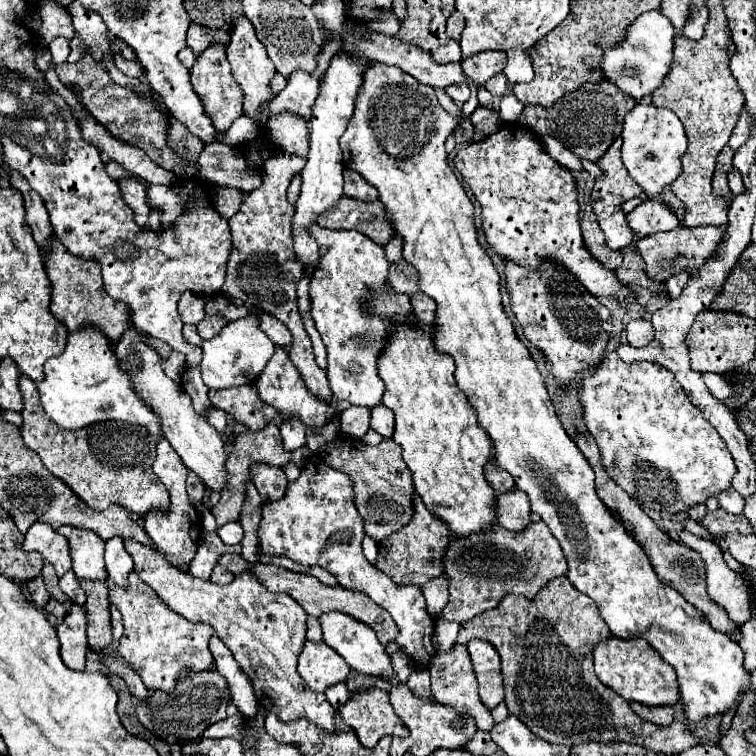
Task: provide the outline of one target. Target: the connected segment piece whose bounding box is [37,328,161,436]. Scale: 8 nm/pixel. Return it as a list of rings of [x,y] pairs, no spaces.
[[[85,328],[69,334],[67,348],[61,356],[45,362],[45,378],[37,390],[47,416],[65,430],[79,430],[103,420],[127,420],[145,426],[151,434],[161,436],[159,418],[133,392],[129,376],[121,370],[115,346],[97,330]]]

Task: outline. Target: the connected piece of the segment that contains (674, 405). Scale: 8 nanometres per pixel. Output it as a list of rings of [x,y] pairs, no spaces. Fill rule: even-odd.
[[[609,352],[595,374],[587,376],[579,388],[579,400],[585,412],[589,434],[599,444],[607,474],[641,506],[657,512],[681,514],[693,504],[705,504],[709,496],[719,496],[731,486],[737,472],[733,458],[719,438],[719,432],[689,402],[687,394],[667,368],[651,362],[627,364]]]

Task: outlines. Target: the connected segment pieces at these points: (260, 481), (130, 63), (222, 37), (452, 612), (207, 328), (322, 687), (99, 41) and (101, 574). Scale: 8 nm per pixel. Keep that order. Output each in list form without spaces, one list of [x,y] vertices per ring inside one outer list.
[[[253,464],[251,466],[251,476],[253,484],[265,502],[273,502],[283,498],[287,490],[287,478],[281,468],[275,466],[265,466],[265,464]]]
[[[115,54],[115,64],[117,68],[127,74],[127,76],[133,76],[133,78],[143,78],[143,66],[139,60],[123,60],[119,54]]]
[[[191,24],[189,32],[187,32],[187,46],[193,48],[195,56],[199,56],[203,50],[207,50],[207,46],[213,46],[213,44],[221,44],[227,48],[229,40],[231,40],[229,32],[205,28],[201,24]]]
[[[533,522],[521,532],[507,532],[495,526],[489,532],[469,538],[453,538],[443,556],[445,574],[449,574],[449,602],[441,610],[445,622],[463,624],[487,610],[493,610],[505,594],[535,598],[549,580],[567,574],[563,550],[545,522]]]
[[[205,316],[199,324],[197,324],[197,330],[199,330],[199,336],[203,340],[211,340],[213,336],[217,336],[221,332],[221,328],[227,324],[227,320],[223,316]]]
[[[305,642],[305,648],[299,656],[299,676],[313,692],[325,692],[329,686],[335,686],[347,678],[351,668],[339,654],[335,654],[323,642]]]
[[[79,2],[69,4],[67,10],[69,10],[69,14],[73,18],[73,26],[77,30],[77,36],[71,40],[71,54],[69,54],[67,62],[77,62],[85,54],[85,46],[89,46],[97,64],[103,66],[101,56],[109,50],[105,22],[99,18],[99,14],[85,10]]]
[[[61,526],[57,528],[57,532],[69,540],[73,572],[77,574],[77,578],[107,580],[107,570],[103,564],[105,542],[95,532],[73,526]]]

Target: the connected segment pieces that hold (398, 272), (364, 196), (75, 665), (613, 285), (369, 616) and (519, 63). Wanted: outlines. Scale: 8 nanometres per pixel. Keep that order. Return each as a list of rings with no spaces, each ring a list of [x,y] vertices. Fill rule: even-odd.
[[[393,262],[389,264],[389,286],[399,294],[419,292],[419,274],[407,262]]]
[[[345,168],[343,170],[343,178],[345,178],[345,194],[347,196],[363,200],[363,202],[375,202],[375,200],[379,200],[377,190],[371,184],[367,184],[357,172]]]
[[[71,604],[65,620],[57,626],[57,638],[61,642],[61,658],[65,666],[71,670],[85,668],[85,654],[87,654],[87,620],[85,608]]]
[[[513,122],[513,124],[503,124],[503,126],[499,128],[499,132],[491,134],[489,138],[485,138],[485,140],[481,140],[481,142],[473,142],[473,144],[465,146],[463,150],[459,150],[459,152],[457,152],[457,160],[453,160],[453,164],[455,164],[455,168],[461,172],[463,180],[469,184],[473,196],[479,200],[481,210],[483,210],[483,230],[485,230],[485,240],[493,246],[493,250],[495,250],[501,258],[505,258],[505,260],[513,260],[513,262],[517,262],[517,264],[521,264],[521,266],[525,266],[525,268],[529,268],[529,270],[539,270],[541,264],[543,264],[547,258],[553,258],[553,260],[557,260],[559,264],[563,264],[569,272],[573,272],[573,274],[579,278],[579,282],[581,282],[581,284],[583,284],[593,296],[597,296],[597,298],[599,298],[599,296],[601,296],[601,298],[611,298],[611,300],[623,300],[623,298],[631,298],[631,300],[635,300],[633,296],[629,296],[629,288],[623,286],[623,284],[617,280],[615,272],[603,268],[603,266],[601,266],[601,264],[599,264],[599,262],[587,252],[587,248],[585,248],[585,244],[583,244],[583,238],[581,238],[581,228],[579,228],[579,204],[577,204],[575,180],[573,180],[573,176],[571,176],[571,172],[569,172],[567,168],[559,166],[559,164],[547,154],[545,146],[541,144],[541,140],[539,140],[531,130],[527,130],[527,128],[523,128],[523,126],[515,124],[515,122]]]
[[[223,554],[223,556],[219,558],[219,564],[225,566],[225,568],[227,568],[229,572],[233,572],[233,574],[241,574],[241,572],[249,570],[251,574],[255,574],[255,576],[267,586],[267,590],[271,590],[271,592],[285,592],[285,594],[289,594],[291,598],[295,598],[295,600],[305,608],[305,612],[307,612],[309,616],[319,618],[321,614],[333,612],[333,610],[343,612],[343,614],[349,614],[351,618],[355,618],[355,620],[367,624],[369,628],[373,628],[375,634],[377,634],[377,640],[379,640],[383,646],[387,646],[387,642],[389,642],[389,640],[395,640],[397,634],[399,634],[399,628],[395,626],[391,614],[389,614],[387,610],[383,610],[381,606],[377,606],[375,602],[371,602],[371,598],[367,598],[367,596],[361,594],[361,592],[351,592],[351,590],[347,590],[347,588],[343,588],[343,586],[329,588],[329,586],[321,584],[317,578],[313,578],[313,576],[309,576],[309,574],[297,574],[297,572],[285,570],[285,568],[281,568],[281,566],[275,566],[275,564],[257,564],[257,566],[253,566],[253,564],[245,562],[241,554]]]
[[[507,50],[507,66],[503,70],[503,74],[507,76],[507,80],[511,84],[517,82],[531,82],[533,80],[533,68],[531,68],[531,60],[525,54],[525,50]]]

